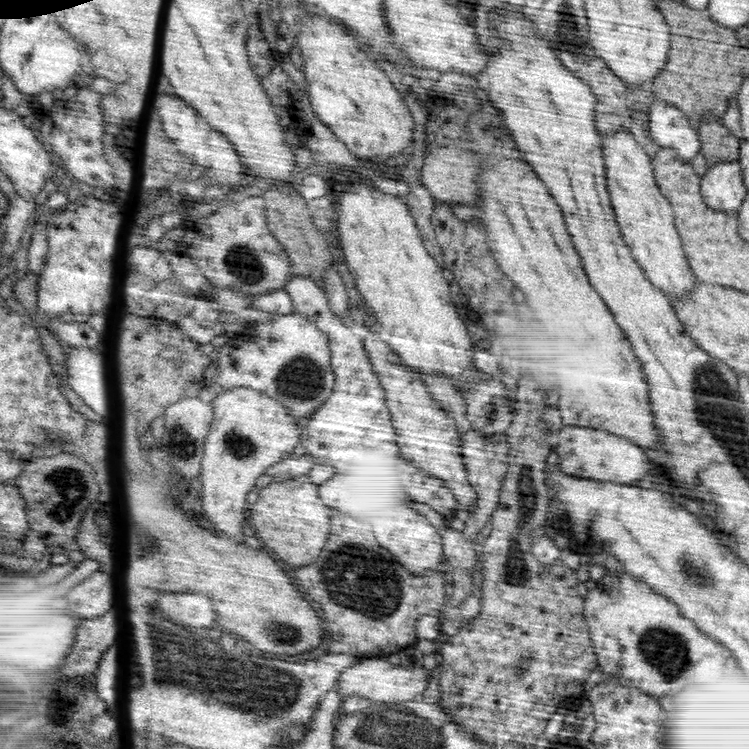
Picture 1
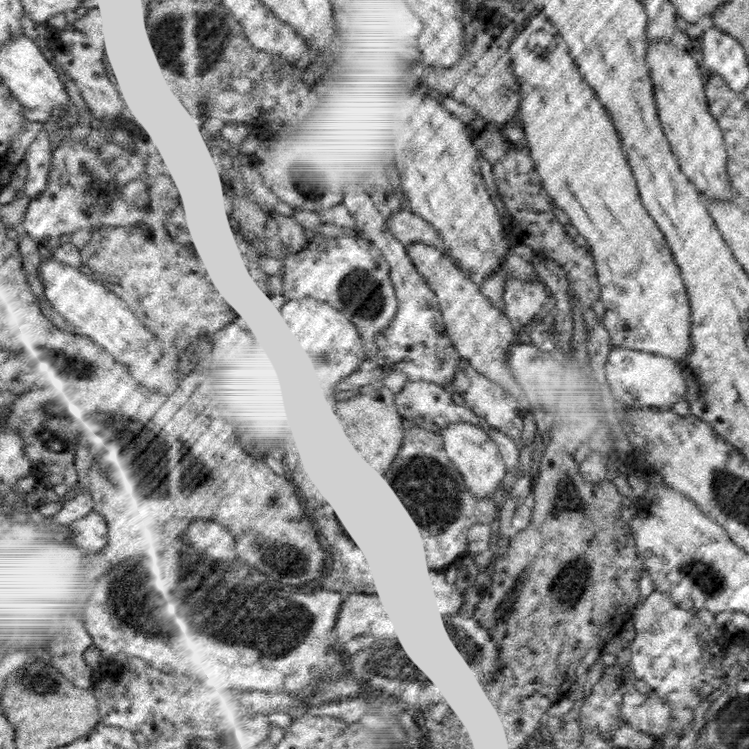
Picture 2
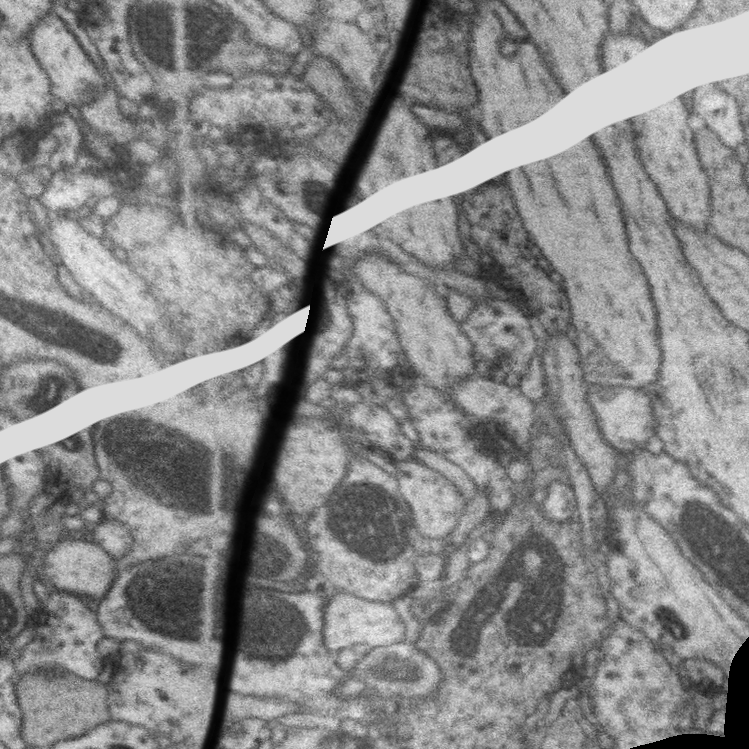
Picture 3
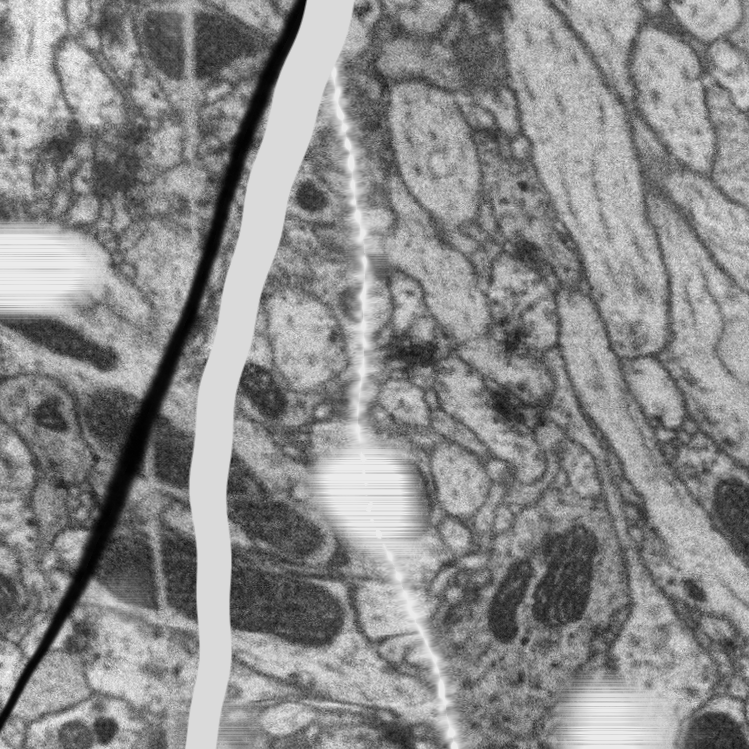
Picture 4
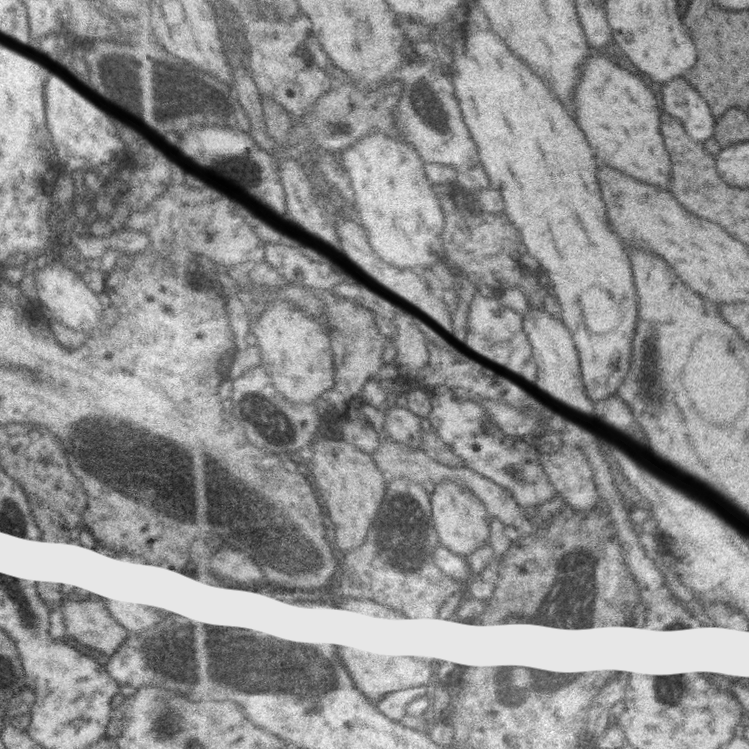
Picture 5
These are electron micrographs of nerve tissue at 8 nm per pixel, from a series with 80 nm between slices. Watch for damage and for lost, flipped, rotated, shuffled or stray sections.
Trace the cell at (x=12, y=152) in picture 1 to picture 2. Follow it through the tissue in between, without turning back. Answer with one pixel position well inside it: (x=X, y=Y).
(x=34, y=81)

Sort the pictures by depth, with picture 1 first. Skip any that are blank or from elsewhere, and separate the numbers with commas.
1, 2, 3, 4, 5

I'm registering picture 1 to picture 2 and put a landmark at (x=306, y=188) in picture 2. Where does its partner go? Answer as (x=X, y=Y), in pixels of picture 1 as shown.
(x=242, y=275)

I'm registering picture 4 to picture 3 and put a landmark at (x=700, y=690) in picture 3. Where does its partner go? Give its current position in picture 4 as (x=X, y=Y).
(x=715, y=651)

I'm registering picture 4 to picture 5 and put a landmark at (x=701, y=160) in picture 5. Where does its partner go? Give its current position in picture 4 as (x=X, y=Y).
(x=737, y=135)

